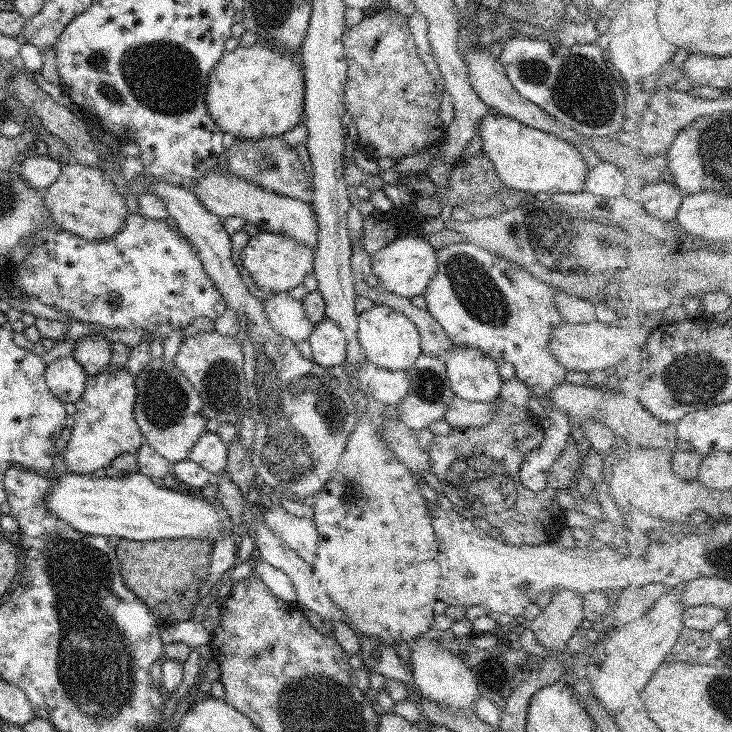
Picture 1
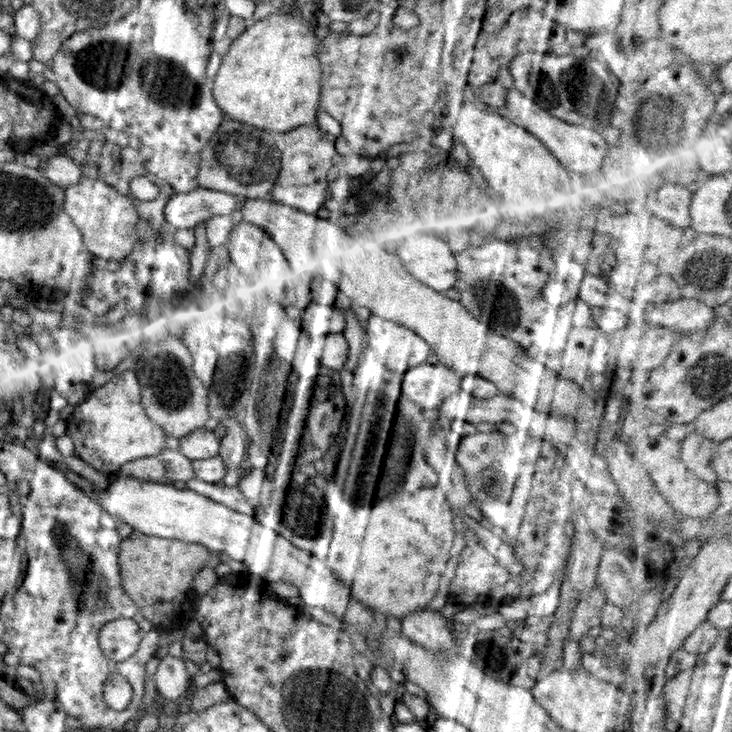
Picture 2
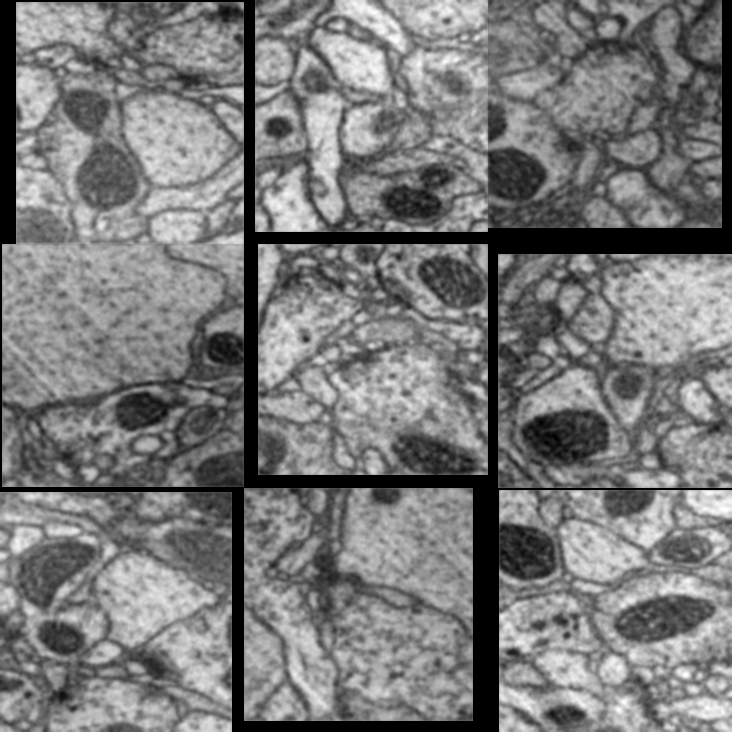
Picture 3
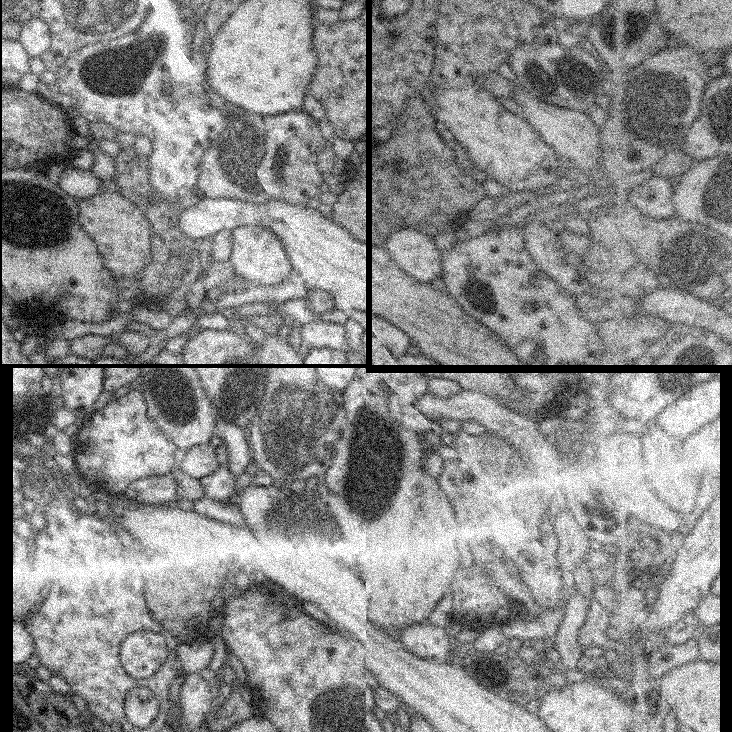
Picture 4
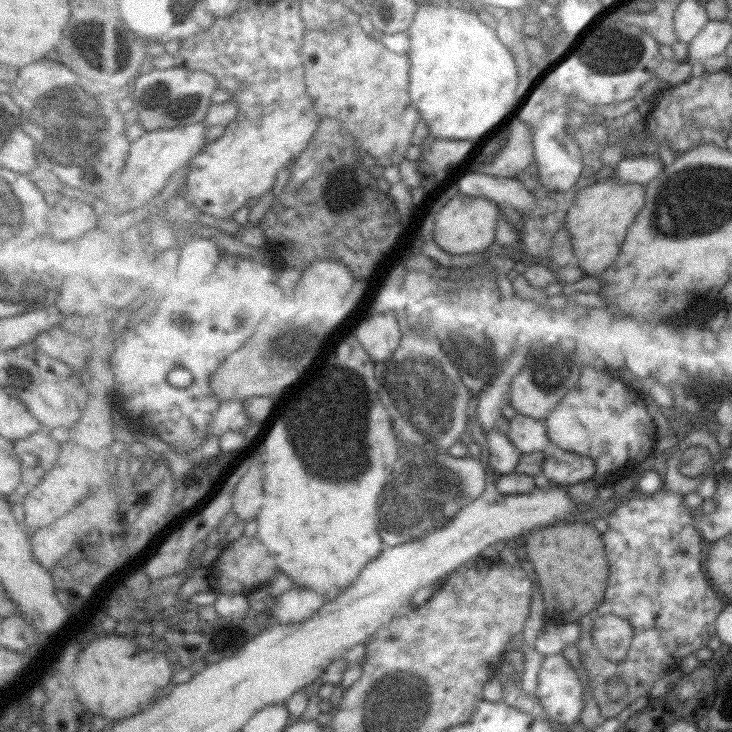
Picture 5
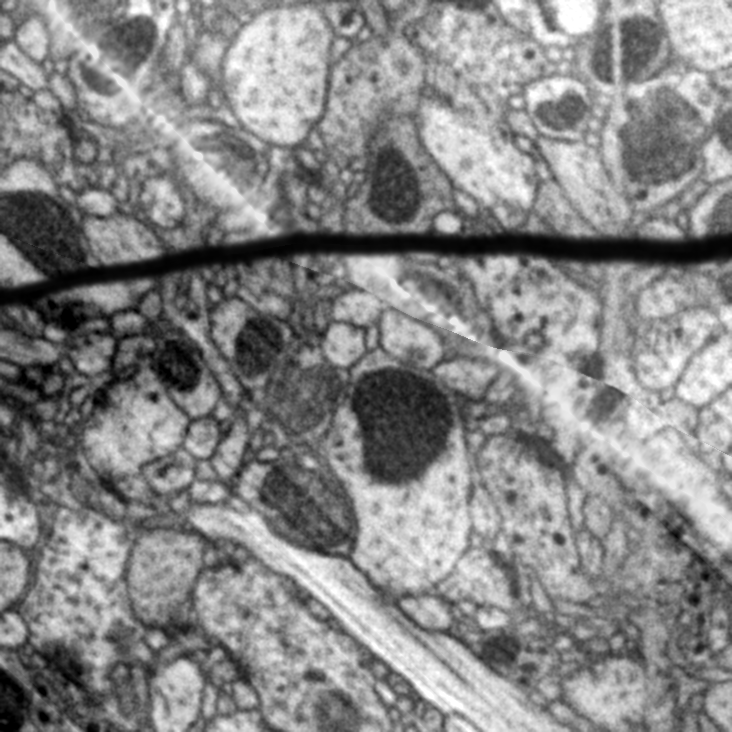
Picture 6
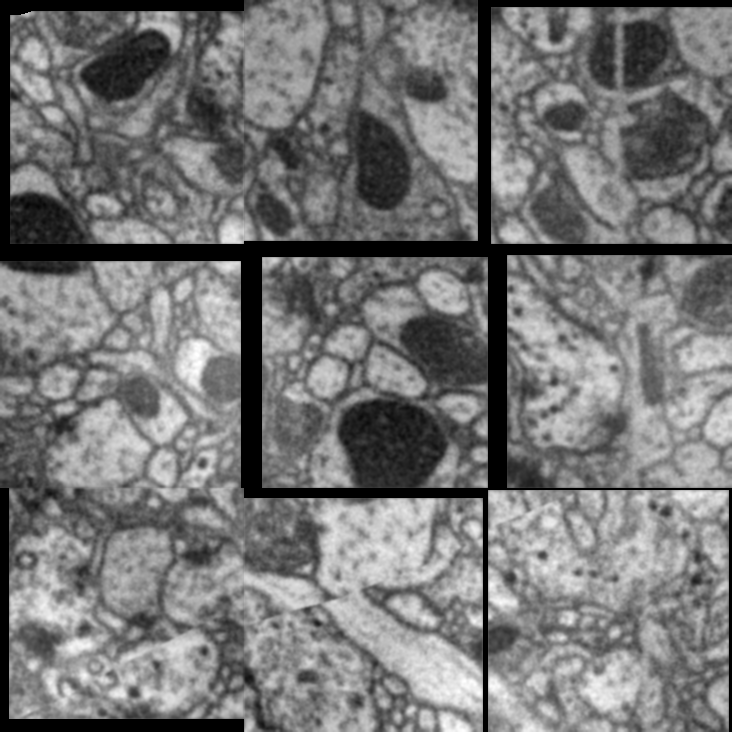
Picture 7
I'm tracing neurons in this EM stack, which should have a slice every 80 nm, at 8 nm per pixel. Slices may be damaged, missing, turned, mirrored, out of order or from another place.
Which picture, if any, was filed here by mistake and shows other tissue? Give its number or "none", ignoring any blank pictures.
3

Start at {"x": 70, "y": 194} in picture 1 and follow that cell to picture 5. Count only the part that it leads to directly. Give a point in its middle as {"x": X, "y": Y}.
{"x": 598, "y": 221}

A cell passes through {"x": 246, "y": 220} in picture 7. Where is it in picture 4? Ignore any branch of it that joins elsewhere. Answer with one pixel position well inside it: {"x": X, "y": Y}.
{"x": 257, "y": 255}

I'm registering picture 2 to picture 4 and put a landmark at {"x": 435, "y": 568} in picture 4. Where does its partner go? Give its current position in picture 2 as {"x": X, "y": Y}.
{"x": 434, "y": 551}

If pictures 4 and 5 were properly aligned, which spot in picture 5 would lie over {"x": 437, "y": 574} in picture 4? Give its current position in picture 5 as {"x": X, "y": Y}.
{"x": 280, "y": 545}

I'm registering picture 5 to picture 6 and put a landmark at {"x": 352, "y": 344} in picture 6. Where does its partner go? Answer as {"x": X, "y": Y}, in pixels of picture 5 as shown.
{"x": 369, "y": 338}

